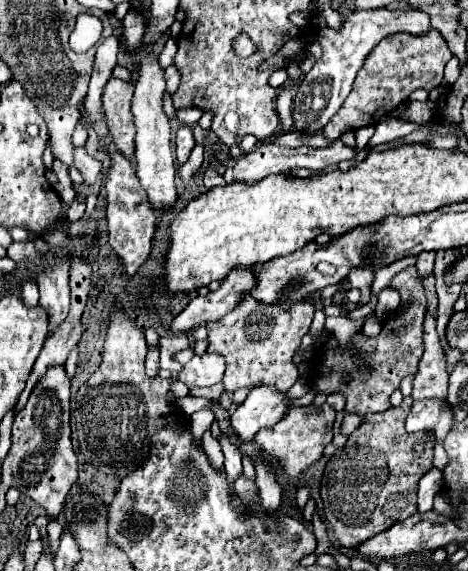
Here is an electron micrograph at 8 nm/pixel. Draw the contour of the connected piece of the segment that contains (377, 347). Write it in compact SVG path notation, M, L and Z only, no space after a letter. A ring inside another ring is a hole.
M415 266L405 268L403 272L399 272L397 276L391 278L389 288L397 290L399 294L405 294L405 302L401 302L397 316L391 316L385 320L385 326L381 326L379 336L375 338L367 338L365 332L357 332L347 346L341 346L341 342L331 334L327 336L325 344L317 350L317 354L309 360L309 366L313 366L313 378L311 378L311 388L315 390L315 394L343 394L347 404L345 404L345 414L369 414L369 412L381 412L387 410L389 404L389 396L393 390L399 388L399 382L405 376L413 376L417 370L417 362L421 360L423 354L423 316L425 316L425 308L427 308L427 300L425 300L425 290L423 290L423 282L417 274Z

